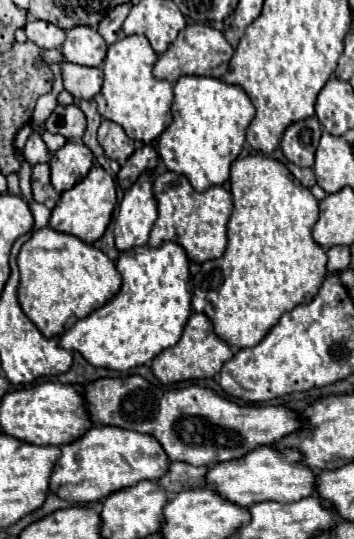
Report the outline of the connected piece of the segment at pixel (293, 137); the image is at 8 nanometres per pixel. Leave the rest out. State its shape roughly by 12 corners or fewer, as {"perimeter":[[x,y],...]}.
{"perimeter":[[315,116],[291,124],[285,158],[311,168],[323,128]]}

